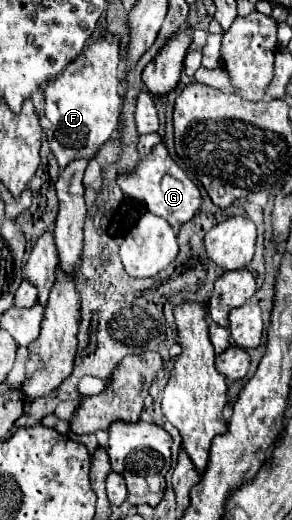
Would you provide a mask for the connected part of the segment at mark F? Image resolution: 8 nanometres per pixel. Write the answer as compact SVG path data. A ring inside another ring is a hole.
M115 34L101 36L95 44L85 48L67 68L57 74L55 78L47 80L45 86L45 116L51 120L51 128L47 130L47 142L59 162L59 168L65 168L73 158L89 158L93 152L97 152L115 132L119 124L119 112L121 112L121 96L119 96L119 80L117 80L117 68L119 68L119 38Z

